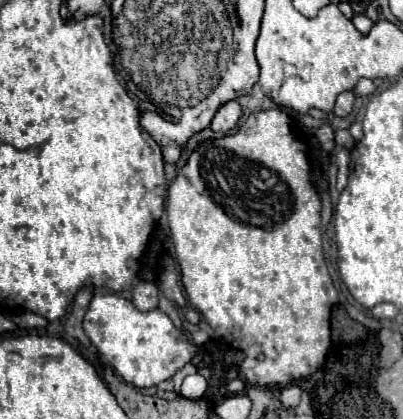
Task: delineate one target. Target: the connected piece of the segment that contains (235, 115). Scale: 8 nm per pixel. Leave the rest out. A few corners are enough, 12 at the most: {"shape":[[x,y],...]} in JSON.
{"shape":[[229,100],[211,120],[213,132],[227,134],[237,126],[241,106]]}

